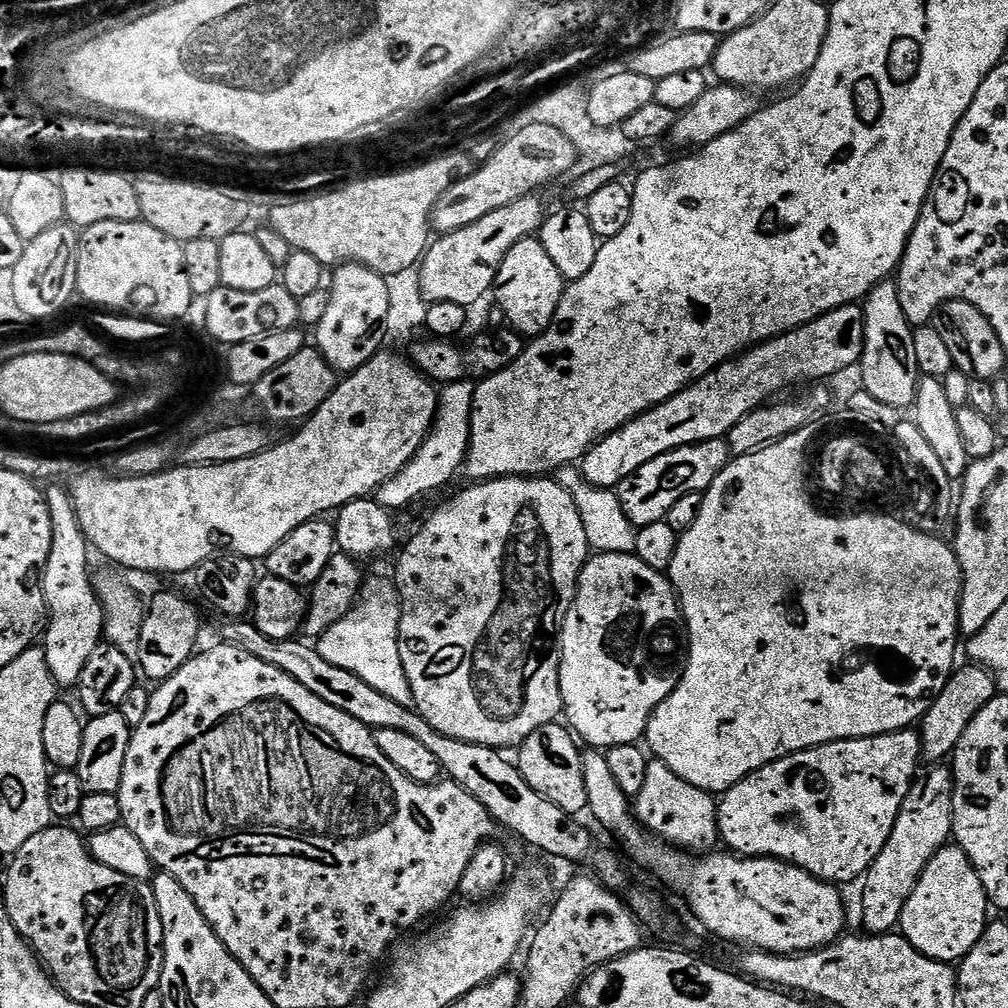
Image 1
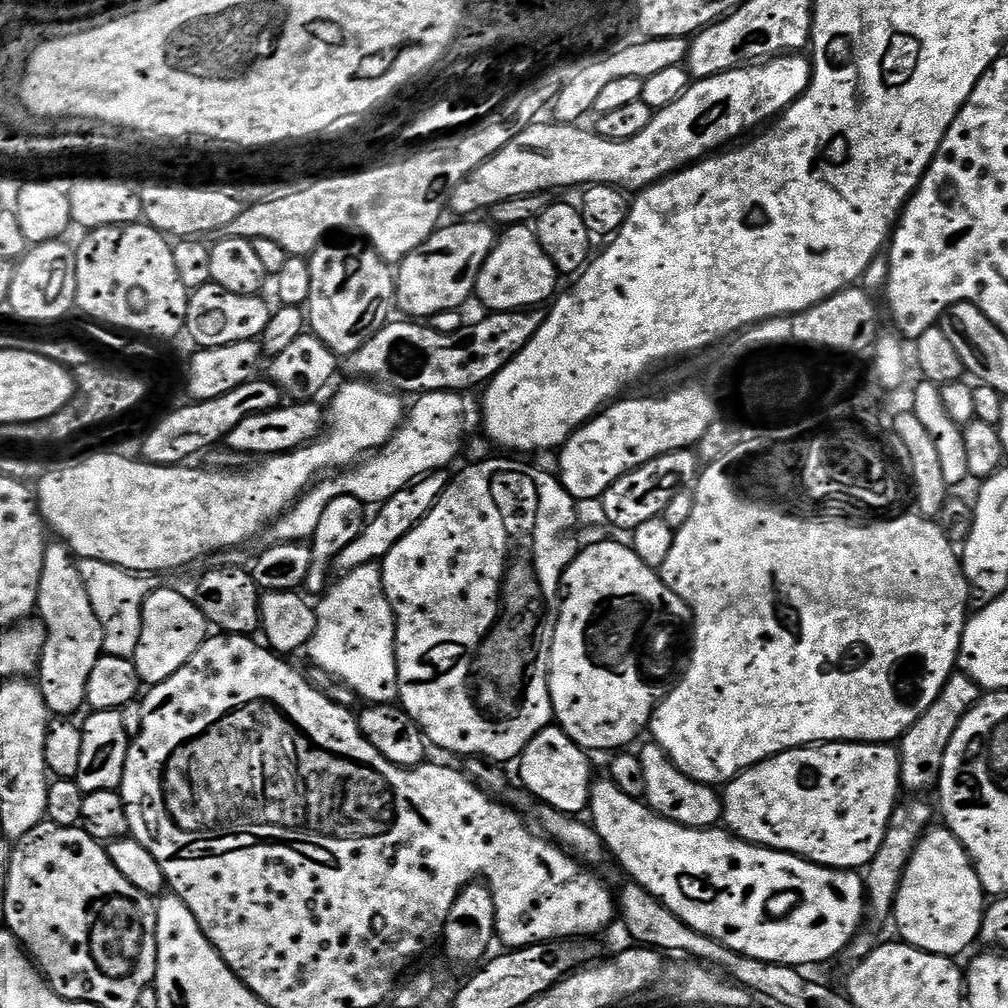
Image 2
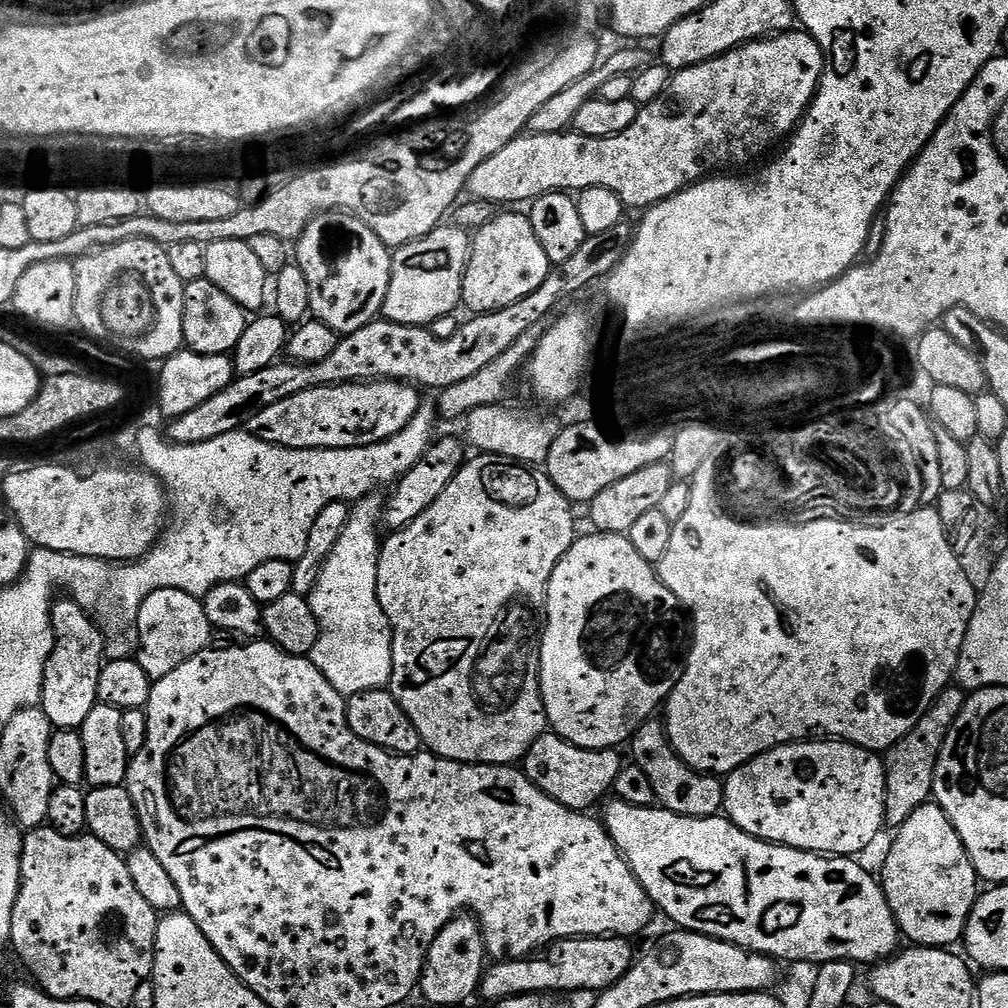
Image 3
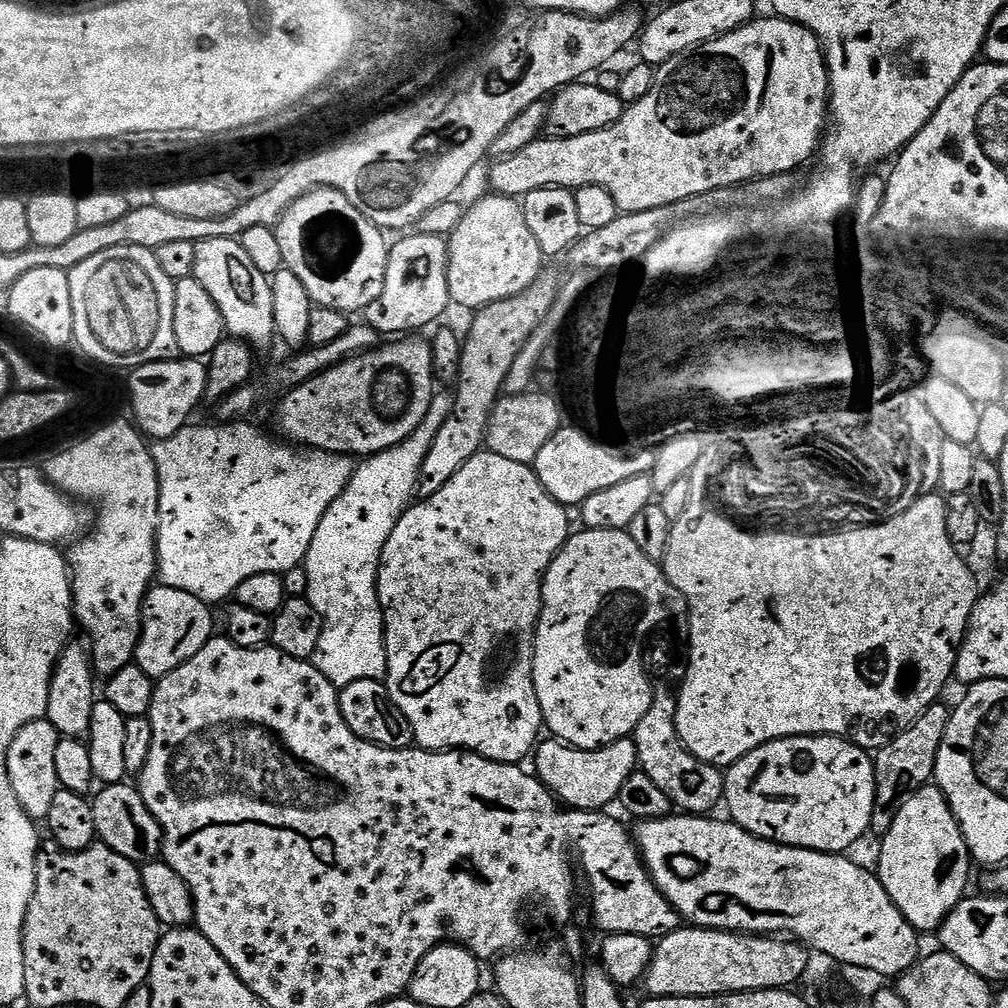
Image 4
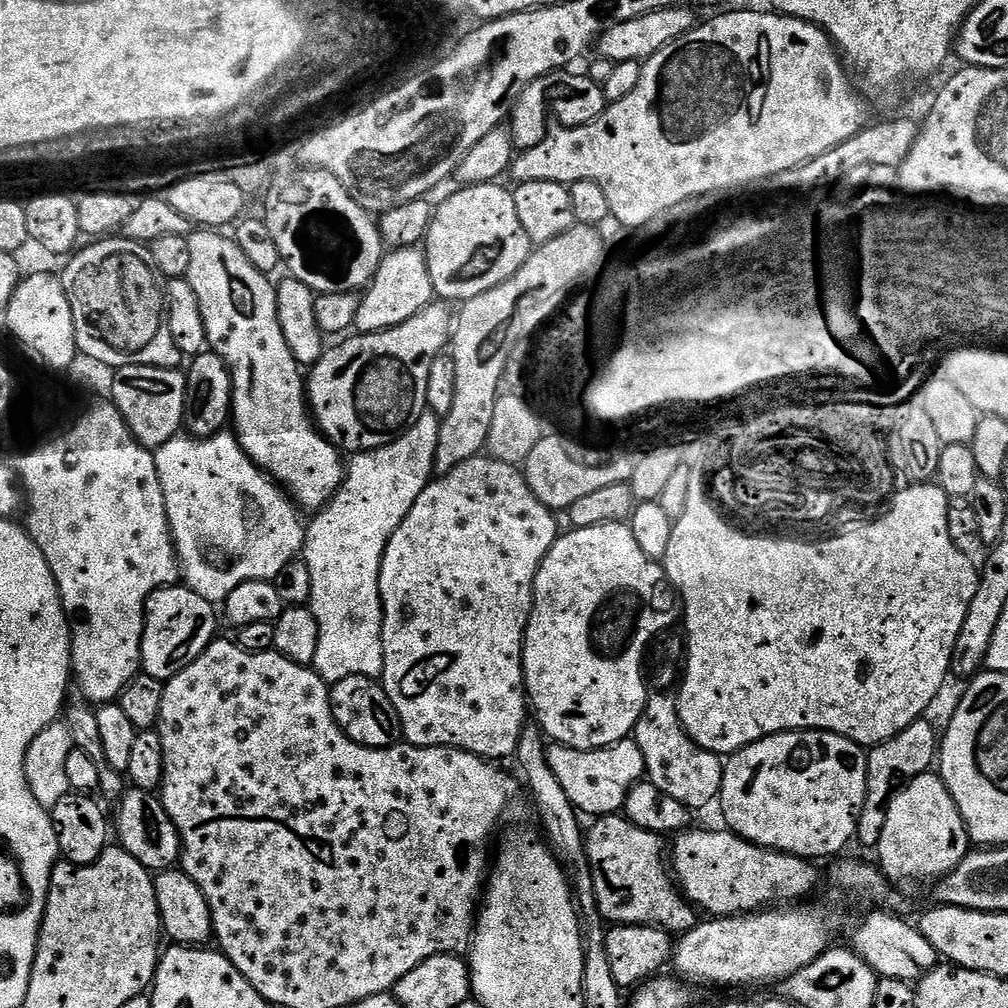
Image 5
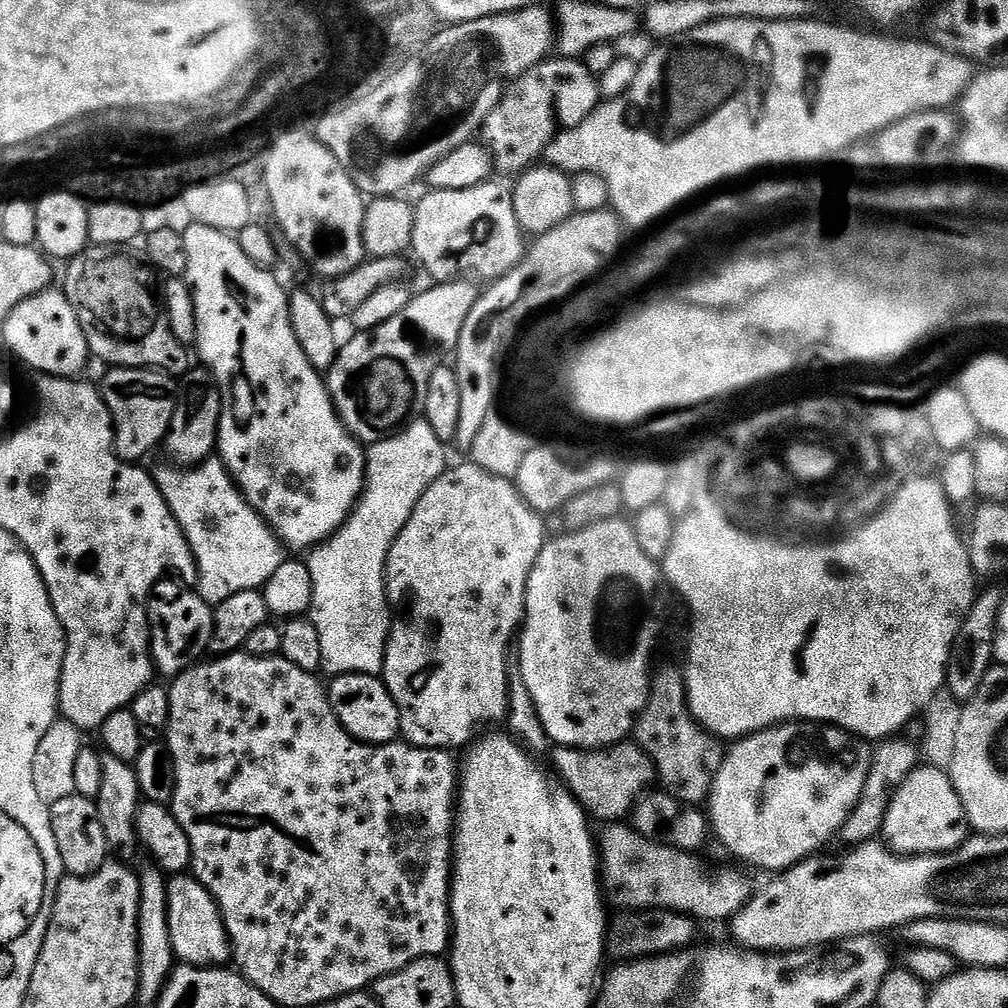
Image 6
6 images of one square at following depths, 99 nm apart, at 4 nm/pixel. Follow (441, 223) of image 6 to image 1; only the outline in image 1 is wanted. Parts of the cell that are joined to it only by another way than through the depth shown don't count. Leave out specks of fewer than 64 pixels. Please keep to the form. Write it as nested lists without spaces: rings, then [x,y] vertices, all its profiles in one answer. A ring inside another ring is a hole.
[[[529,238],[518,242],[514,250],[502,258],[490,296],[496,299],[501,314],[509,320],[505,321],[515,331],[525,338],[535,338],[550,326],[558,310],[558,302],[562,302],[565,287],[565,278],[558,274],[558,266],[554,266],[550,254],[546,254],[546,246],[542,246],[539,238]]]

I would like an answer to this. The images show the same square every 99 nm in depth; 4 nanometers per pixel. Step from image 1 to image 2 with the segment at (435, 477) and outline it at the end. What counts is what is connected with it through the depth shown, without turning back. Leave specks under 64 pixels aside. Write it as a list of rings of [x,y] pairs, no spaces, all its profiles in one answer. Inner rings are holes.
[[[426,392],[415,397],[416,405],[409,407],[406,419],[383,448],[377,448],[355,466],[340,470],[331,478],[312,485],[274,525],[275,539],[281,544],[311,541],[322,519],[322,510],[339,496],[353,496],[366,506],[386,503],[398,490],[406,490],[416,480],[432,472],[447,469],[461,455],[466,443],[464,434],[464,399],[459,392]]]

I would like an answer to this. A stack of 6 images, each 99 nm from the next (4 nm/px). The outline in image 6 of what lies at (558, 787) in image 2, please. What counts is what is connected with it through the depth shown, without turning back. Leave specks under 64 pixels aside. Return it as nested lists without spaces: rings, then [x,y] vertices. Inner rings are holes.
[[[621,742],[615,746],[609,747],[607,750],[584,751],[578,748],[566,748],[556,746],[551,749],[552,764],[556,767],[555,775],[561,776],[563,787],[575,796],[580,807],[588,813],[589,817],[596,816],[603,822],[620,822],[631,813],[636,807],[637,800],[649,791],[650,785],[654,780],[654,769],[652,761],[648,755],[641,750],[639,746],[632,742]]]

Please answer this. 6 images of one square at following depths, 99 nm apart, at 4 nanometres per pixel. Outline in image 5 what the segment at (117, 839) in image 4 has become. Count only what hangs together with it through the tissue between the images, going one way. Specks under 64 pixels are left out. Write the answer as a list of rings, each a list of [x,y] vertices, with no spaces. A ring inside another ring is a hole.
[[[129,787],[118,807],[116,820],[114,816],[114,836],[120,839],[117,840],[119,847],[138,858],[138,862],[142,862],[142,866],[153,874],[175,869],[181,863],[180,835],[156,792],[143,792]]]

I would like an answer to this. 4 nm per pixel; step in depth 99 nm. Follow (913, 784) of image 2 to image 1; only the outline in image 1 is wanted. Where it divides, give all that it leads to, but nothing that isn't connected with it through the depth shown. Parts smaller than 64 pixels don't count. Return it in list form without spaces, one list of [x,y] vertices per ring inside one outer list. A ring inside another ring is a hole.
[[[975,662],[965,665],[953,671],[946,686],[942,686],[942,694],[934,698],[930,710],[926,710],[924,719],[919,721],[920,755],[929,765],[947,761],[955,753],[962,734],[966,734],[966,726],[998,695],[996,679],[988,669]]]

